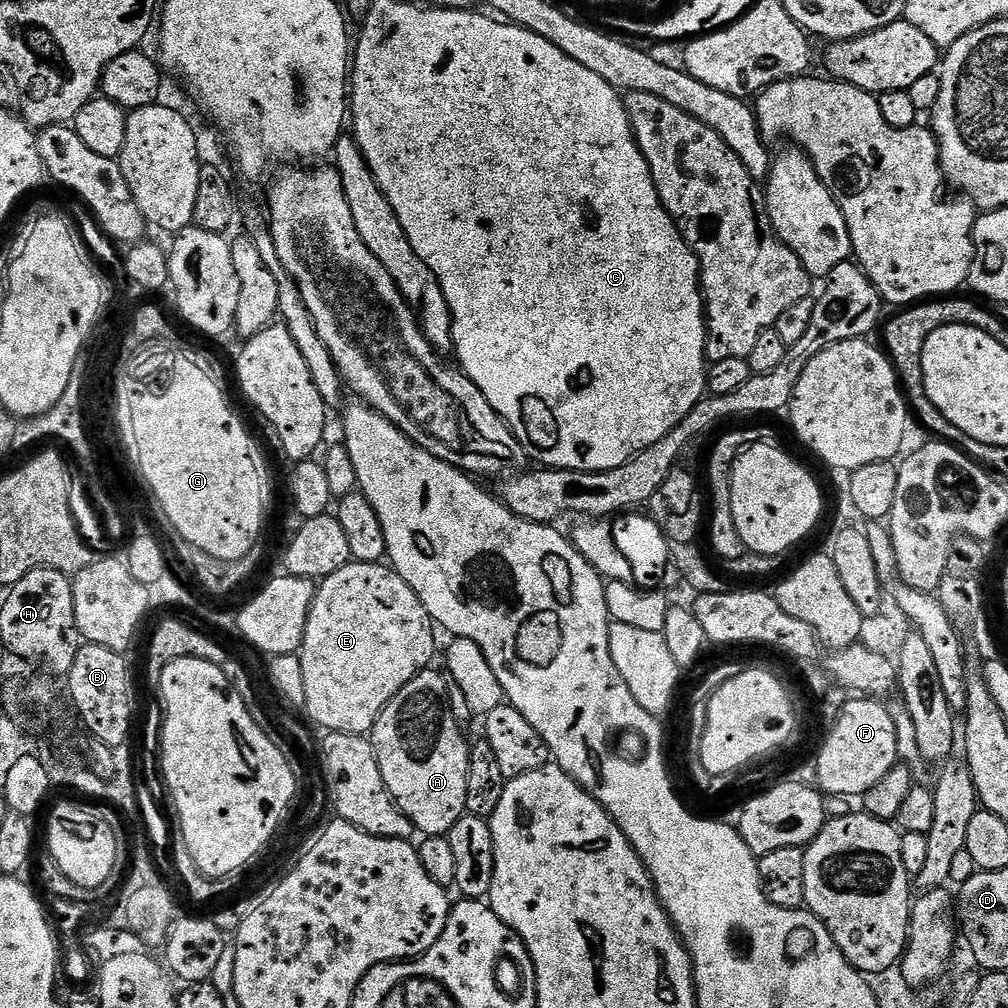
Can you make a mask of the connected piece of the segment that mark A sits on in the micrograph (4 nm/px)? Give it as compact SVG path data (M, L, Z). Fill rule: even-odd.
M432 671L419 672L413 680L406 682L406 686L402 686L402 690L398 690L398 694L394 694L392 701L376 719L370 739L378 758L378 770L382 770L382 782L386 782L392 800L400 807L402 814L410 818L417 833L447 836L449 830L466 815L464 807L470 744L464 741L462 727L448 708L445 677Z

